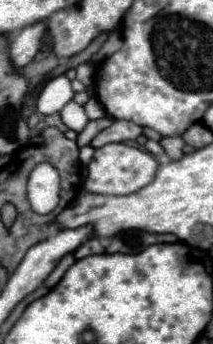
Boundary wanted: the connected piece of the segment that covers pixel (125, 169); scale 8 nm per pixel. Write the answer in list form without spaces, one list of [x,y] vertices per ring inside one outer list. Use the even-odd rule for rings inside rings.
[[[109,143],[95,151],[89,163],[89,175],[83,183],[83,189],[87,193],[97,193],[97,195],[129,195],[149,185],[155,179],[157,169],[159,161],[151,153],[129,147],[125,143]]]

